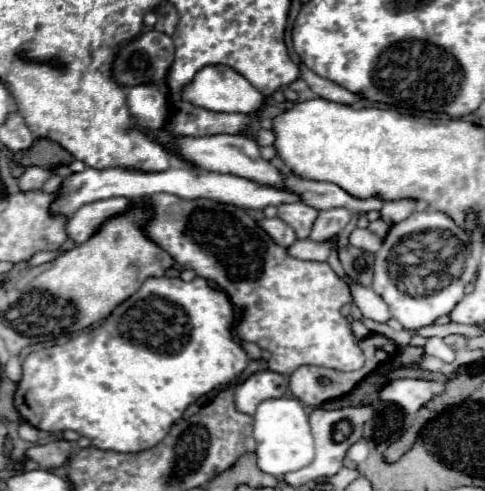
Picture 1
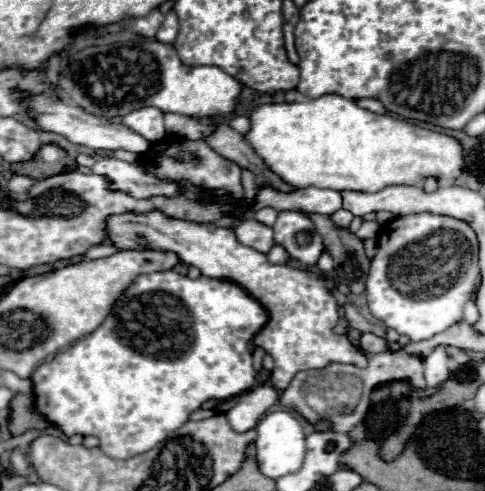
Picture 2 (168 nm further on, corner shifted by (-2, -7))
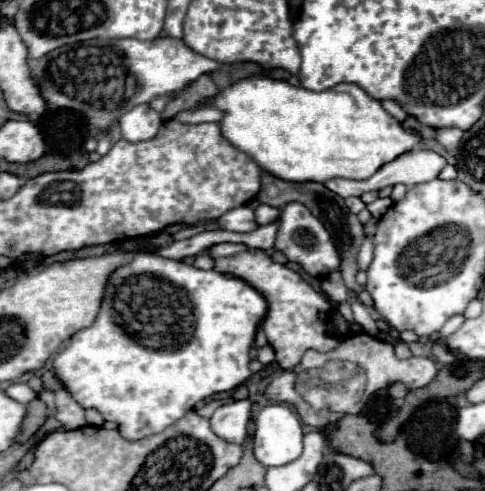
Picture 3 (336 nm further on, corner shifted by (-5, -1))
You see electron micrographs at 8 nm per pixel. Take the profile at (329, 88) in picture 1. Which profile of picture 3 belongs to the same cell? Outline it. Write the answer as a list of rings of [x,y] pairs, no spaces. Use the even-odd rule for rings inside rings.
[[[381,100],[381,104],[383,104],[383,108],[385,108],[391,116],[395,116],[397,120],[403,122],[403,120],[407,118],[407,112],[405,112],[405,110],[395,102],[395,100]]]

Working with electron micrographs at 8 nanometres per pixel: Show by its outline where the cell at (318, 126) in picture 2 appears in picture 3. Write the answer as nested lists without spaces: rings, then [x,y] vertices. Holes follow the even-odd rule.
[[[255,76],[219,92],[213,104],[225,112],[221,120],[223,136],[249,154],[261,170],[289,182],[371,178],[379,166],[423,142],[419,132],[405,128],[357,84],[337,84],[323,92],[311,92],[267,76]]]

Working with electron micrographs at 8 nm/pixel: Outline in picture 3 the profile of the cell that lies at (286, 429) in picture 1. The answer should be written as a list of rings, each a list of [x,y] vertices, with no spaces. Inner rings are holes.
[[[265,406],[255,418],[255,426],[253,452],[263,466],[289,464],[303,452],[303,428],[293,406]]]

